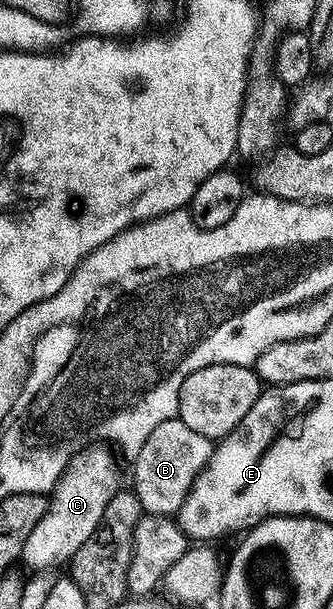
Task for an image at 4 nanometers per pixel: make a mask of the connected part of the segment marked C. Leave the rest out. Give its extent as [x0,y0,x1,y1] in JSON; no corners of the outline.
[20,450,119,574]

